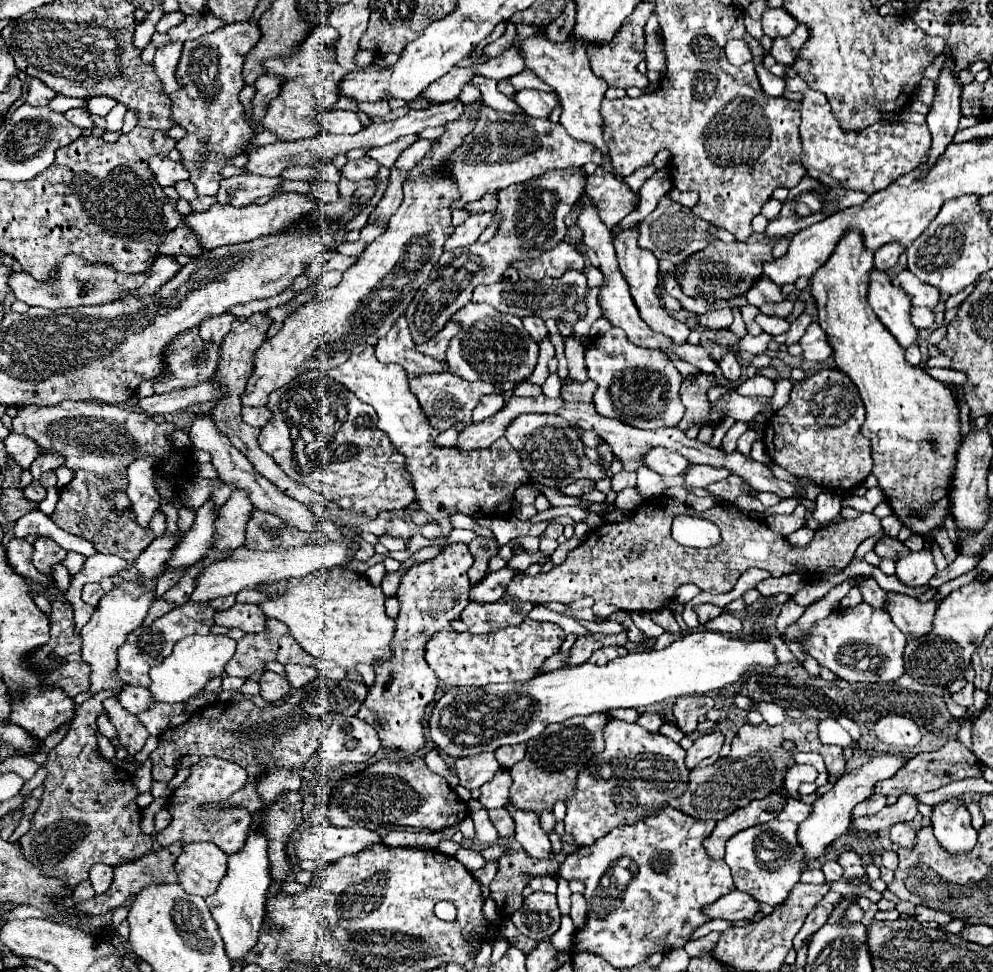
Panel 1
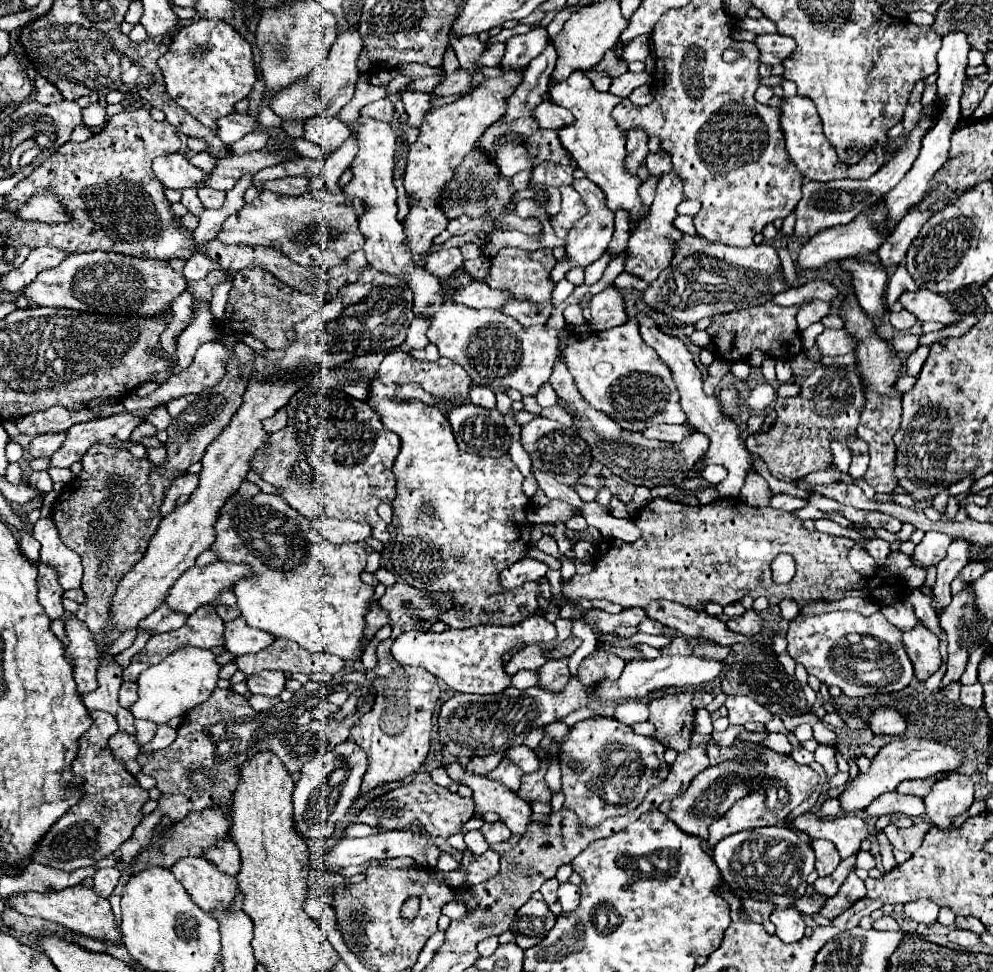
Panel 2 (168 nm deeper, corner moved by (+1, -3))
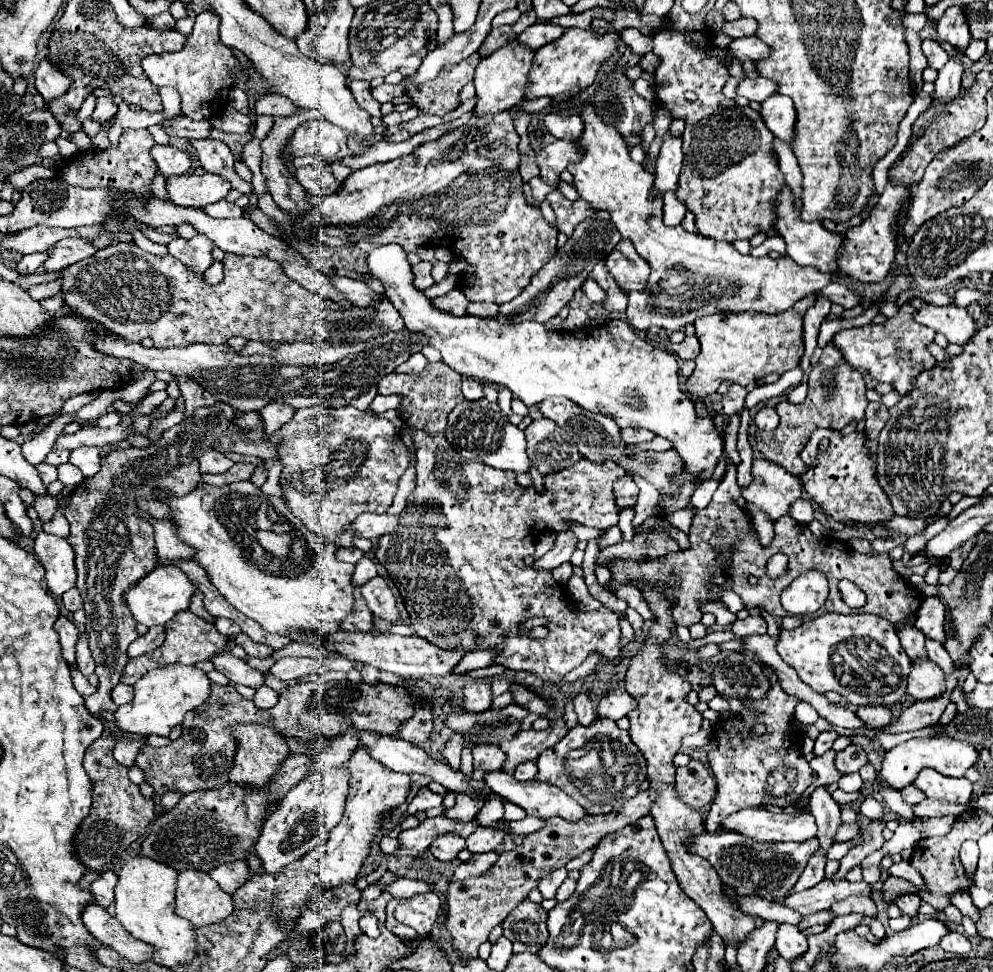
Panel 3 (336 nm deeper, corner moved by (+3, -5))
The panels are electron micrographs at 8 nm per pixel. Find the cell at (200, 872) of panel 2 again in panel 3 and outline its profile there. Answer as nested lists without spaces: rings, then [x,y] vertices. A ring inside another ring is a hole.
[[[185,870],[177,882],[175,914],[193,922],[195,928],[203,928],[231,916],[233,898],[207,872]]]

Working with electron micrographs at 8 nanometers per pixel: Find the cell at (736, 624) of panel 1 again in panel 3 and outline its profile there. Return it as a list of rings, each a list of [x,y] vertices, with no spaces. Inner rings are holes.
[[[747,616],[745,620],[737,620],[731,630],[737,636],[753,636],[753,634],[765,634],[767,632],[767,624],[763,620],[763,616]]]

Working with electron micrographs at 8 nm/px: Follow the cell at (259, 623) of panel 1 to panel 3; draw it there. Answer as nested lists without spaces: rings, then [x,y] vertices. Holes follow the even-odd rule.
[[[239,634],[239,636],[235,638],[235,644],[241,646],[241,648],[243,648],[249,656],[253,656],[253,658],[271,658],[271,656],[273,656],[273,650],[271,650],[269,646],[253,642],[247,634]]]

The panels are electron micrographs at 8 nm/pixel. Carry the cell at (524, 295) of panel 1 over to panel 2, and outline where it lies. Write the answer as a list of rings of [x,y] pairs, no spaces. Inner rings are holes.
[[[471,282],[469,286],[457,290],[453,294],[453,300],[469,308],[501,310],[509,300],[515,300],[515,296],[511,296],[509,292],[501,292],[501,290],[491,290],[485,282]]]

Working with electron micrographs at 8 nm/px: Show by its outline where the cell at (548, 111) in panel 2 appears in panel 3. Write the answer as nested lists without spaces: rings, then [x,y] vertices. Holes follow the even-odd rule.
[[[549,112],[545,116],[545,126],[559,140],[577,140],[583,134],[583,120],[579,114],[555,114]]]

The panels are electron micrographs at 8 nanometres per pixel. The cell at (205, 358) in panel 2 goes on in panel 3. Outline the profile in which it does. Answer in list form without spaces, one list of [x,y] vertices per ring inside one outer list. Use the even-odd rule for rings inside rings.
[[[179,378],[177,382],[179,382],[179,390],[185,398],[185,418],[195,414],[197,408],[215,404],[215,398],[205,388],[201,388],[197,382],[193,382],[189,378]]]

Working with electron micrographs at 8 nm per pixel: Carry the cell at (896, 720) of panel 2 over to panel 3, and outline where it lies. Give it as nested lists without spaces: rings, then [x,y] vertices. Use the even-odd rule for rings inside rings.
[[[867,706],[867,708],[857,708],[857,716],[871,728],[883,728],[887,726],[891,718],[891,710],[885,706]]]

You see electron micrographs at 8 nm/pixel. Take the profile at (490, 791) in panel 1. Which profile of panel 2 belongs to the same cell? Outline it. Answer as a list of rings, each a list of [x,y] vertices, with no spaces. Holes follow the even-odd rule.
[[[501,760],[501,764],[489,774],[491,780],[505,784],[511,792],[517,792],[519,784],[521,784],[521,776],[523,776],[523,772],[517,766],[513,766],[513,762],[509,762],[509,760]]]

